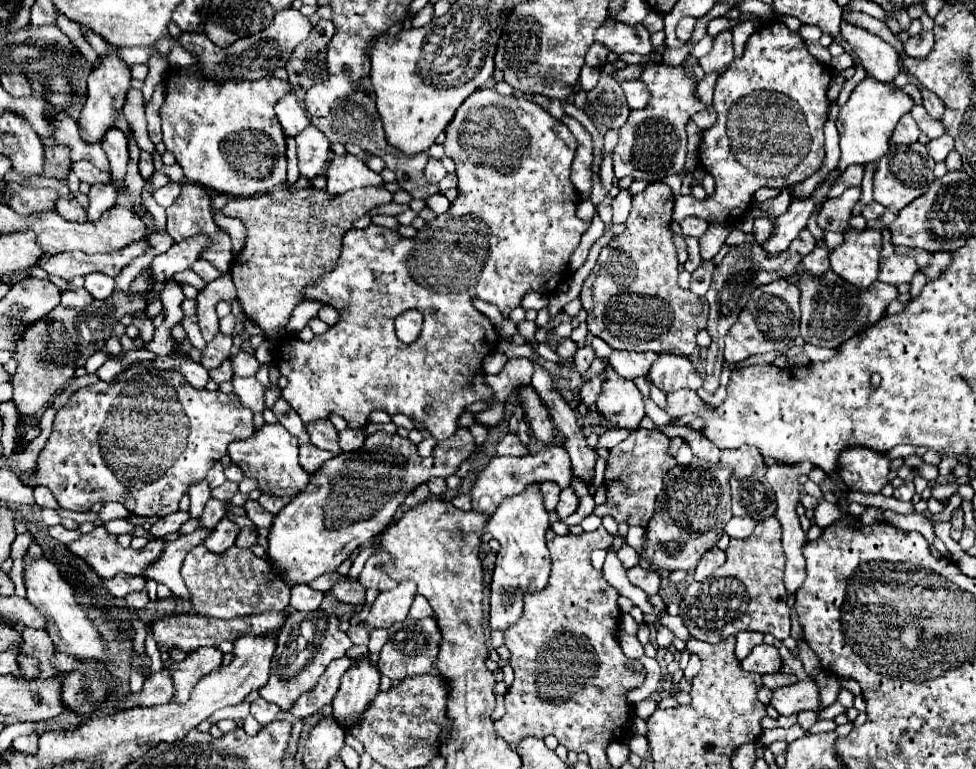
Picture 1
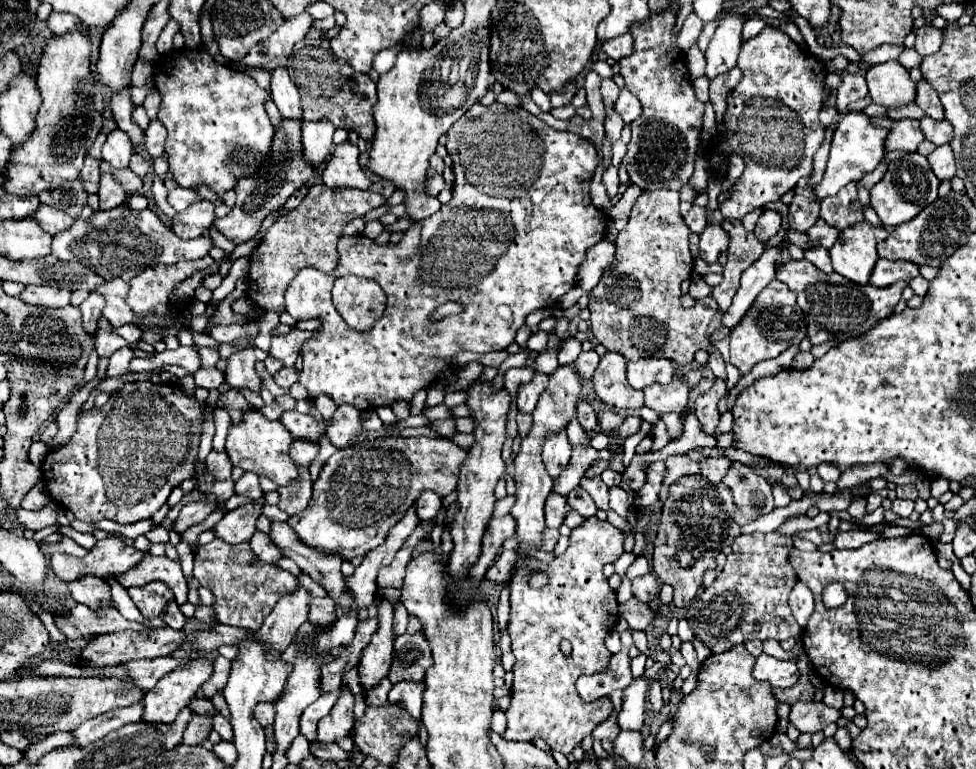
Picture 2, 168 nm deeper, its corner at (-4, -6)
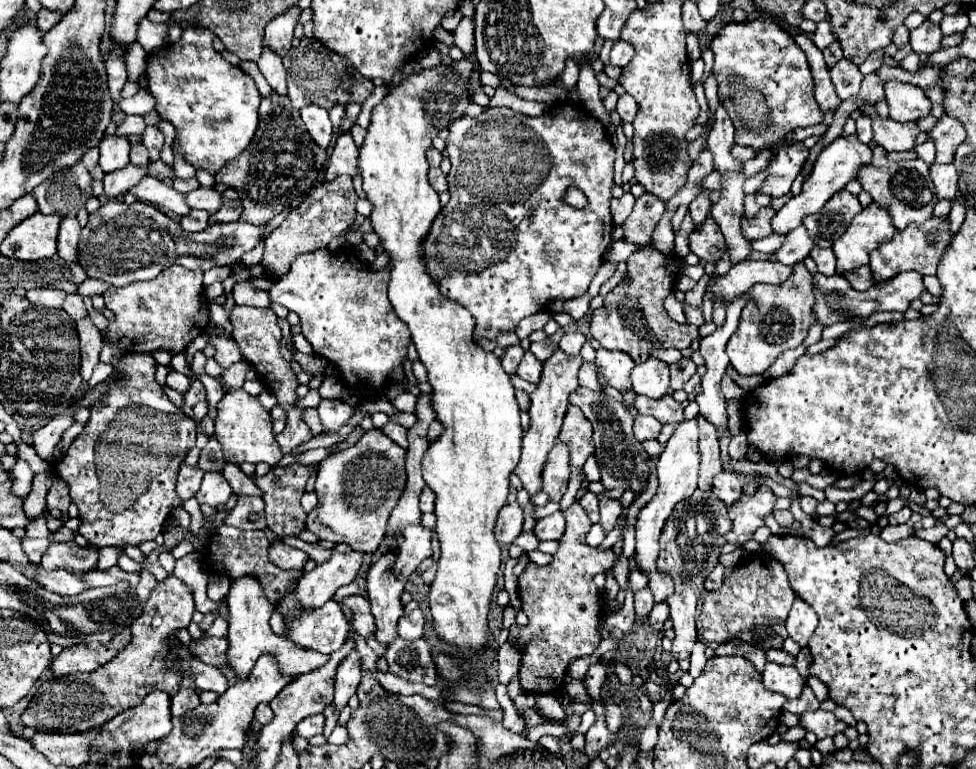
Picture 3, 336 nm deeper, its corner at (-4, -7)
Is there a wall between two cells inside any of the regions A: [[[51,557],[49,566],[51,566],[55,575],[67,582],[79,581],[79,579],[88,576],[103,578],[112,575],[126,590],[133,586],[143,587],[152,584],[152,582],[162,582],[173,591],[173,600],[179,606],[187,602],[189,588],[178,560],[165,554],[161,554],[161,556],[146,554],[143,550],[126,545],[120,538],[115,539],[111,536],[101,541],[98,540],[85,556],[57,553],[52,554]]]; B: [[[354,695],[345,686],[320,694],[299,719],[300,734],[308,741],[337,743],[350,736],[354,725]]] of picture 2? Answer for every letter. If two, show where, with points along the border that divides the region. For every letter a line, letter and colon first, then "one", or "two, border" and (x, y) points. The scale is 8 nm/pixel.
A: two, border (147, 554), (134, 567), (122, 572), (116, 578)
B: two, border (343, 686), (342, 692), (331, 710), (316, 724), (313, 739)

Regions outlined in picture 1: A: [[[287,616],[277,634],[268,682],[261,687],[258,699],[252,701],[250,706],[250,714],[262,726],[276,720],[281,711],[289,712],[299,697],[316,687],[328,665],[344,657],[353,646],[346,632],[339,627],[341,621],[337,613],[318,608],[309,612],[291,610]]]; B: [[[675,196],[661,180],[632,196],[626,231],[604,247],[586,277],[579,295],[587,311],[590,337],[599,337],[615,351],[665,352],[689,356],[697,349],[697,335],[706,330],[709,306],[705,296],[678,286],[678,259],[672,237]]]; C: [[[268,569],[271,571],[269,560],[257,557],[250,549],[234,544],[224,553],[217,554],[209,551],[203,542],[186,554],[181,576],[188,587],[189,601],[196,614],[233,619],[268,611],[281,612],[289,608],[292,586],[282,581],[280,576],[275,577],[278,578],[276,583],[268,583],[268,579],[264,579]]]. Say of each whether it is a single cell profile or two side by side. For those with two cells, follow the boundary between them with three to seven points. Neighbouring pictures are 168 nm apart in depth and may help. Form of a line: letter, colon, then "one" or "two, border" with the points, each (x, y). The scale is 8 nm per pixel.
A: two, border (259, 697), (261, 696), (269, 702), (273, 702), (281, 710)
B: one
C: one

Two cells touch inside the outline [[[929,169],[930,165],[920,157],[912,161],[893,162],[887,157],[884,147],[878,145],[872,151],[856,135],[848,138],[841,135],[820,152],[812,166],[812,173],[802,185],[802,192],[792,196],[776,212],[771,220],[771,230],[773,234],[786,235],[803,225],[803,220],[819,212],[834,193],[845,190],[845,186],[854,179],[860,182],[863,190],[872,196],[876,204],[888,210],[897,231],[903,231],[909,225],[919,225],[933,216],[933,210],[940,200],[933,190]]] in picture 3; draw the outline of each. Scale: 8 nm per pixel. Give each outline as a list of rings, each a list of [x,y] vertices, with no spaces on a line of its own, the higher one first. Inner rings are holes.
[[[841,135],[825,146],[812,166],[812,173],[806,177],[802,185],[802,192],[799,192],[797,196],[792,196],[772,218],[773,234],[786,235],[797,226],[803,225],[803,220],[819,212],[834,193],[845,190],[845,186],[856,178],[860,167],[870,162],[872,154],[872,149],[867,144],[862,144],[856,135],[848,138]]]
[[[878,145],[868,164],[860,167],[855,180],[860,182],[863,190],[872,196],[876,204],[888,210],[892,216],[897,231],[907,229],[909,225],[919,225],[933,216],[933,210],[940,200],[933,190],[933,183],[929,176],[930,165],[924,160],[893,162],[887,157],[887,150]]]

